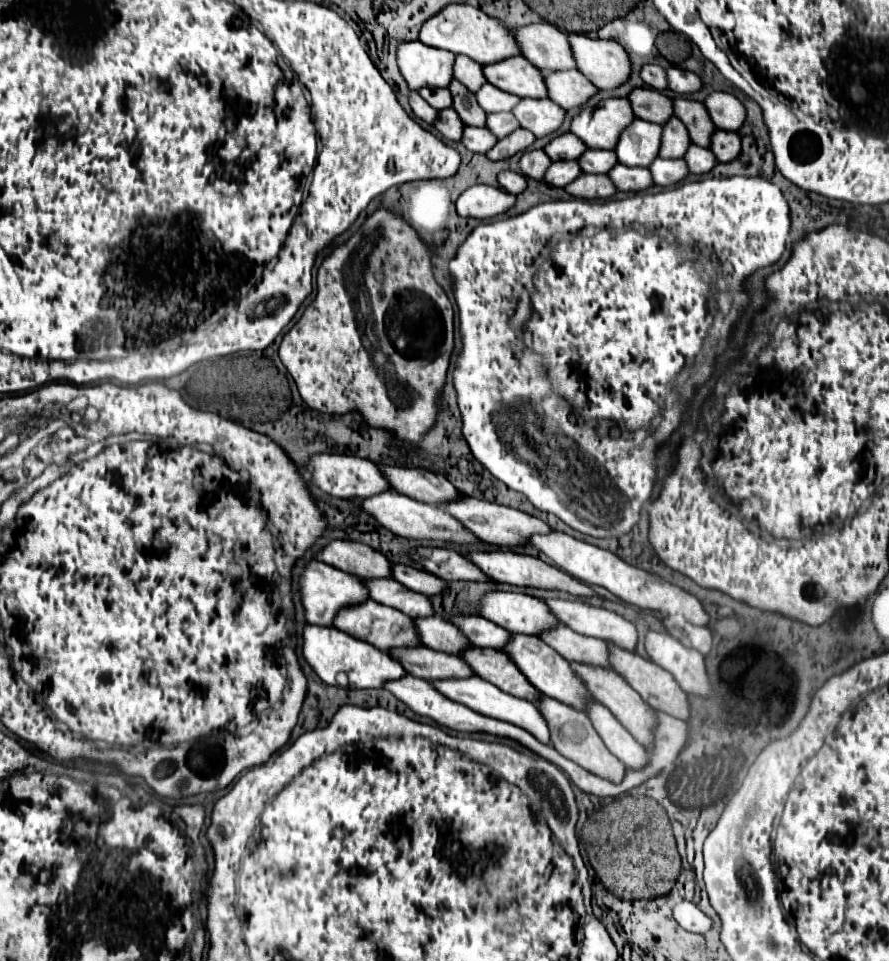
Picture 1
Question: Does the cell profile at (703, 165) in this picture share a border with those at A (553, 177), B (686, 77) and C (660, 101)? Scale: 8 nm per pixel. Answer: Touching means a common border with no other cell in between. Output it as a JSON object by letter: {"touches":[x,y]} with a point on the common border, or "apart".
{"A":"apart","B":"apart","C":"apart"}

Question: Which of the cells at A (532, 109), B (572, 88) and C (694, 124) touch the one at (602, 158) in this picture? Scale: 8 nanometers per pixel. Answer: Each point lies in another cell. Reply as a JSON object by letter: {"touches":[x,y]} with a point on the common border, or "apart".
{"A":"apart","B":"apart","C":"apart"}

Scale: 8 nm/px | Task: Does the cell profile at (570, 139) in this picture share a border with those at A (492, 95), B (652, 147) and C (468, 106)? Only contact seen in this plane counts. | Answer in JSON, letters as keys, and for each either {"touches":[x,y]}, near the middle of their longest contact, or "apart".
{"A":"apart","B":"apart","C":"apart"}

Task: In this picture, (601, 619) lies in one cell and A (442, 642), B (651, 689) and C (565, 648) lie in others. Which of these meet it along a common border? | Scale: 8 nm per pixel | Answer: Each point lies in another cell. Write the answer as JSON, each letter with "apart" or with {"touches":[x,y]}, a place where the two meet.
{"A":"apart","B":{"touches":[620,647]},"C":{"touches":[583,633]}}

